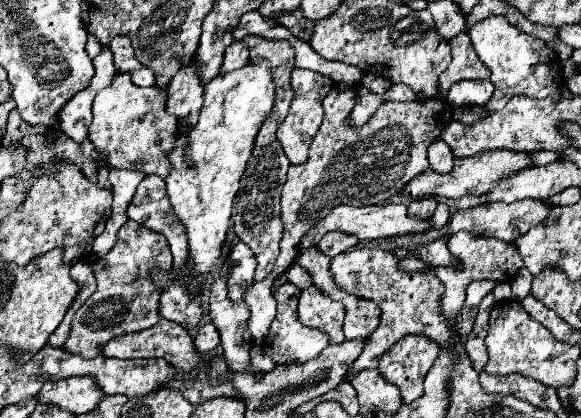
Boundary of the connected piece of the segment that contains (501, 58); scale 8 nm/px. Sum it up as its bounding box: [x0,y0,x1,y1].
[468,16,562,112]

